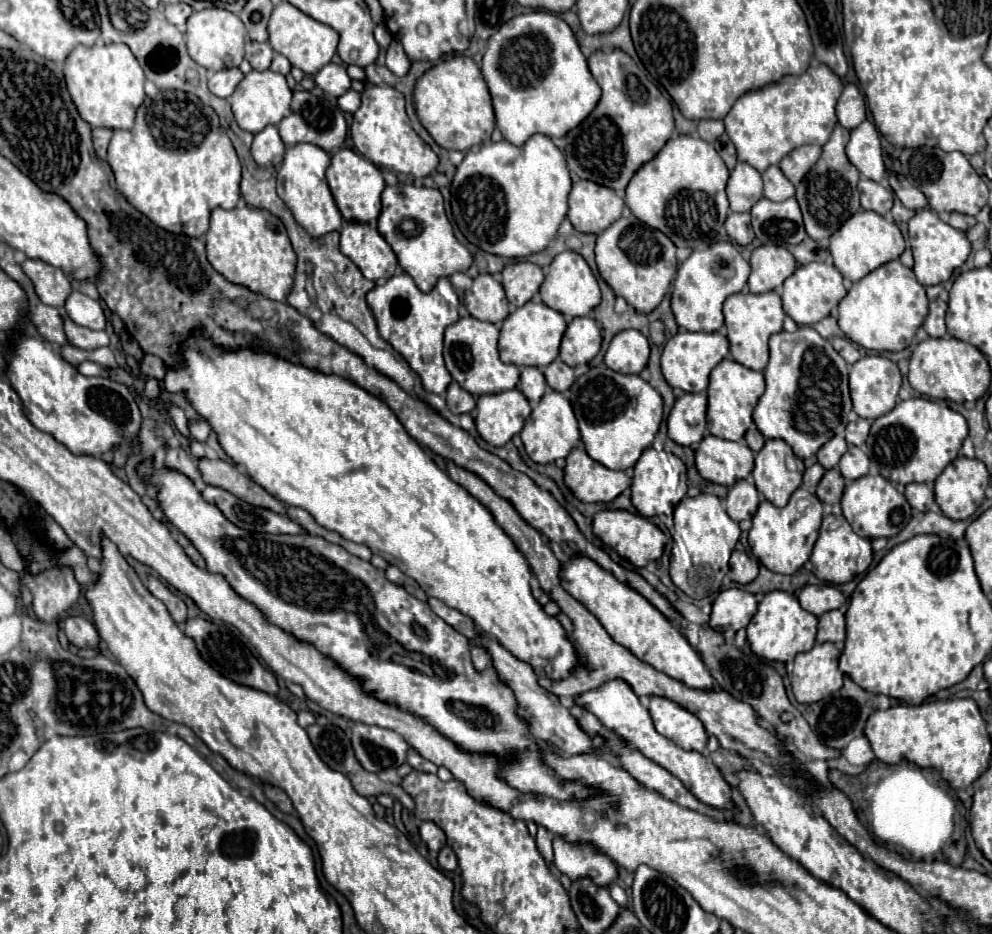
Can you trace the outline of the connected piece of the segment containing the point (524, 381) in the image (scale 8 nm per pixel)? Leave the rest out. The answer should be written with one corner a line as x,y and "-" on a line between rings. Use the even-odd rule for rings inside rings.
522,367
520,389
526,395
526,399
530,401
530,405
536,407
536,403
540,403
540,399
546,393
546,379
544,379
542,371
538,367

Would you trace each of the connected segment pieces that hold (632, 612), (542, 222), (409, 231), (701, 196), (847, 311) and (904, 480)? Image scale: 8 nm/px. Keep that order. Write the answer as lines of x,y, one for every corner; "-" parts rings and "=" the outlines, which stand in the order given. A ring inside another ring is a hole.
572,557
570,565
562,567
560,579
562,587
576,601
580,601
592,615
598,617
608,635
622,647
630,649
638,659
666,673
668,677
682,681
692,689
708,691
708,687
712,687
712,675
708,673
704,661
692,649
688,639
638,591
620,583
612,573
604,571
598,563
594,563
588,557
=
532,135
522,147
508,141
466,153
452,181
452,215
462,235
486,253
524,259
544,251
568,213
572,179
562,151
546,135
=
396,185
382,193
382,213
378,217
378,231
398,257
398,265
414,279
424,293
432,291
440,277
452,277
458,271
468,271
472,265
470,251
458,243
452,225
444,211
444,199
438,189
=
678,135
636,171
626,187
626,205
642,223
664,231
676,247
706,247
718,237
730,209
726,197
728,177
730,173
712,143
692,135
=
898,259
874,269
864,279
856,281
848,295
838,305
838,325
848,339
872,351
904,351
916,329
928,317
926,289
914,277
914,271
=
916,397
900,401
892,411
872,423
866,439
866,455
880,475
898,485
934,483
944,467
958,457
966,437
968,423
960,413
952,411
946,403

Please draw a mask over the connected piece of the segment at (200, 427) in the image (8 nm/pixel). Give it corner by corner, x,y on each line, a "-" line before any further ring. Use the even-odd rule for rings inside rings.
190,423
190,433
192,433
194,439
206,443
206,439
208,439
210,433
212,433
212,427
210,427
208,423

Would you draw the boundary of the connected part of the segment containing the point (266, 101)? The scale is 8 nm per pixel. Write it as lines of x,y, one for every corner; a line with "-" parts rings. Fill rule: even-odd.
250,71
240,85
236,87
236,91
230,97
230,105
232,105
232,113
234,119
238,121
240,129
248,131
248,133
260,133
266,125
278,125
284,117
288,117
290,111
290,101
292,101
292,91
286,83
286,77
282,73
274,73
274,71

